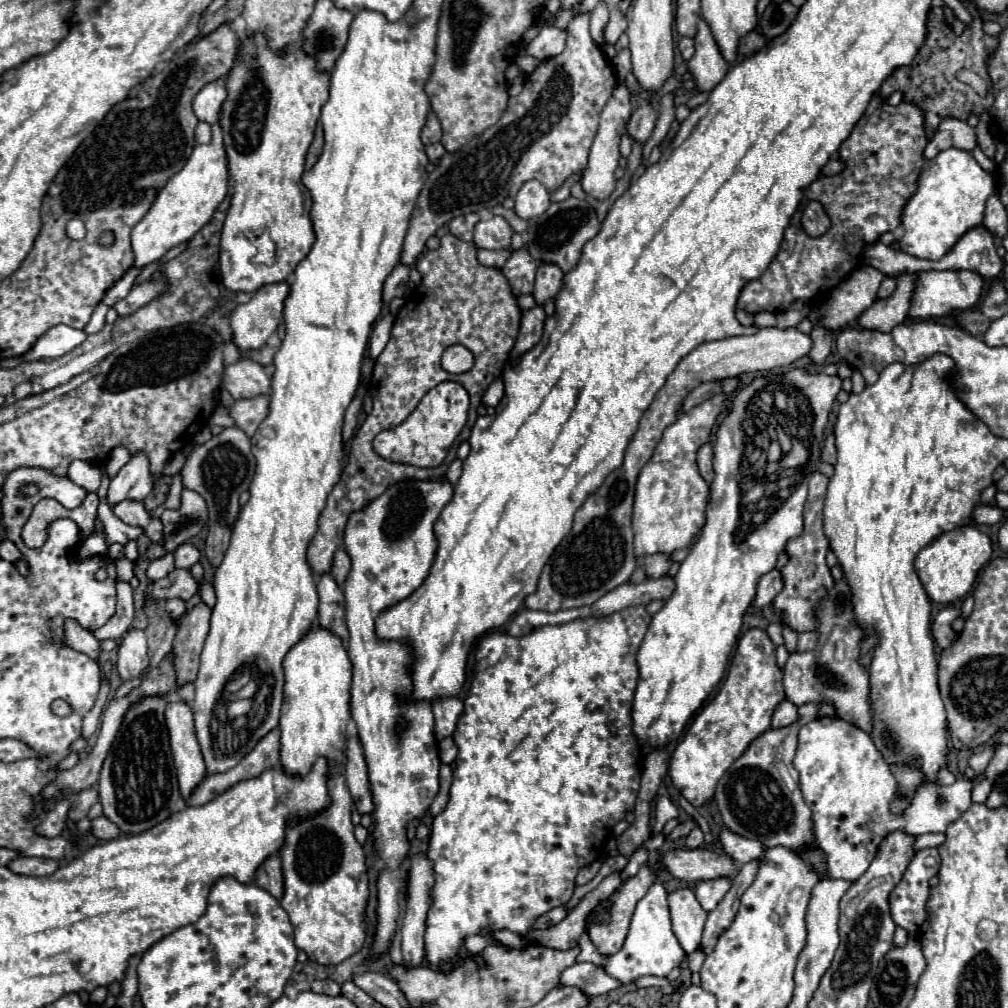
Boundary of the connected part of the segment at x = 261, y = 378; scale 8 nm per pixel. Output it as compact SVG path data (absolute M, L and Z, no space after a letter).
M240 359L226 367L222 385L234 399L252 399L258 395L270 395L272 391L264 367L250 359Z

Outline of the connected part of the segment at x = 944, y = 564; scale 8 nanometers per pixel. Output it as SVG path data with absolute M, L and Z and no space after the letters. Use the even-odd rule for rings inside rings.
M966 525L940 535L934 543L924 547L916 557L916 573L932 601L950 605L962 599L972 589L978 569L982 569L990 561L990 557L992 557L992 545L988 535L972 525Z

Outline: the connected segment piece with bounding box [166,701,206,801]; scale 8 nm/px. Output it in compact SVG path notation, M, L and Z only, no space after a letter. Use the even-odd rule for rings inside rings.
M170 703L166 709L166 725L170 731L170 747L172 759L178 773L180 795L186 801L198 783L206 777L204 757L194 733L192 711L186 703Z

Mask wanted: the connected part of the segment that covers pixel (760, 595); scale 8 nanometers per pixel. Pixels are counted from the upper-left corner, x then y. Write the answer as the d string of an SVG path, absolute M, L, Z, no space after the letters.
M770 571L760 577L756 585L756 597L754 597L754 607L766 607L772 603L772 599L782 591L782 577L780 571Z

